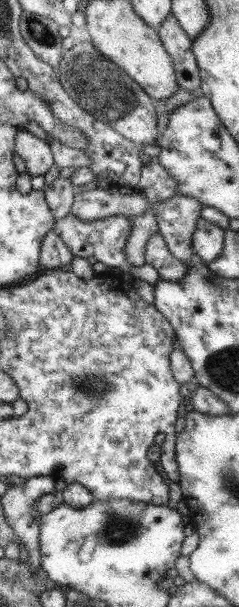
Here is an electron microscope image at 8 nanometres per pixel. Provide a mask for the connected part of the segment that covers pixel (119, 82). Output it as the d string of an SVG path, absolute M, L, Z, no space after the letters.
M81 42L64 50L55 71L58 82L80 109L90 113L94 120L104 122L116 133L135 144L152 145L158 137L154 101L143 93L118 66L103 57L90 42Z

